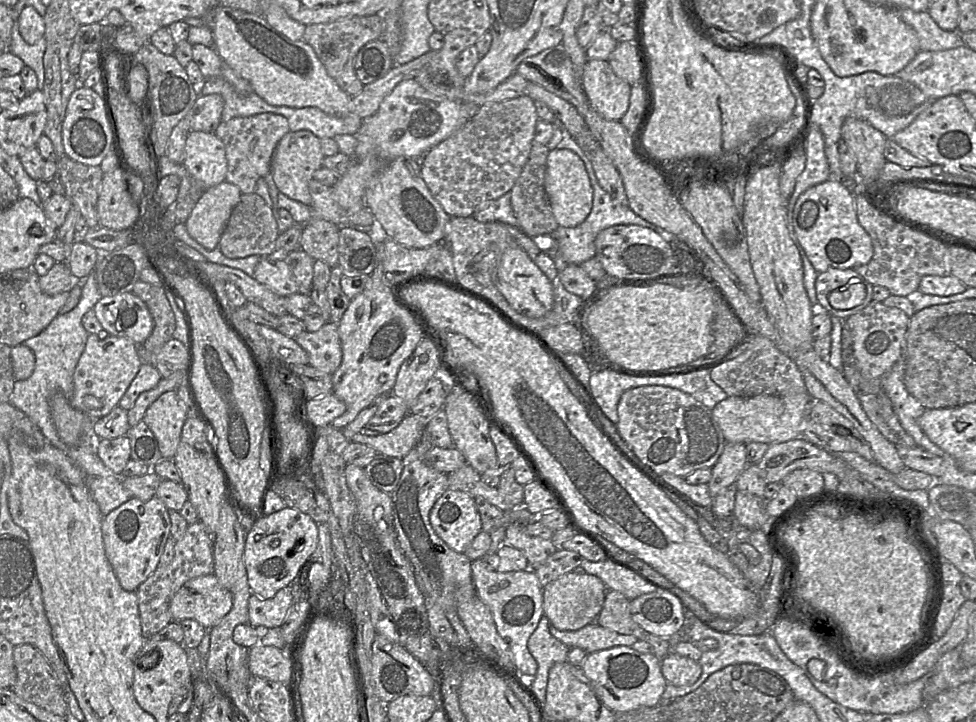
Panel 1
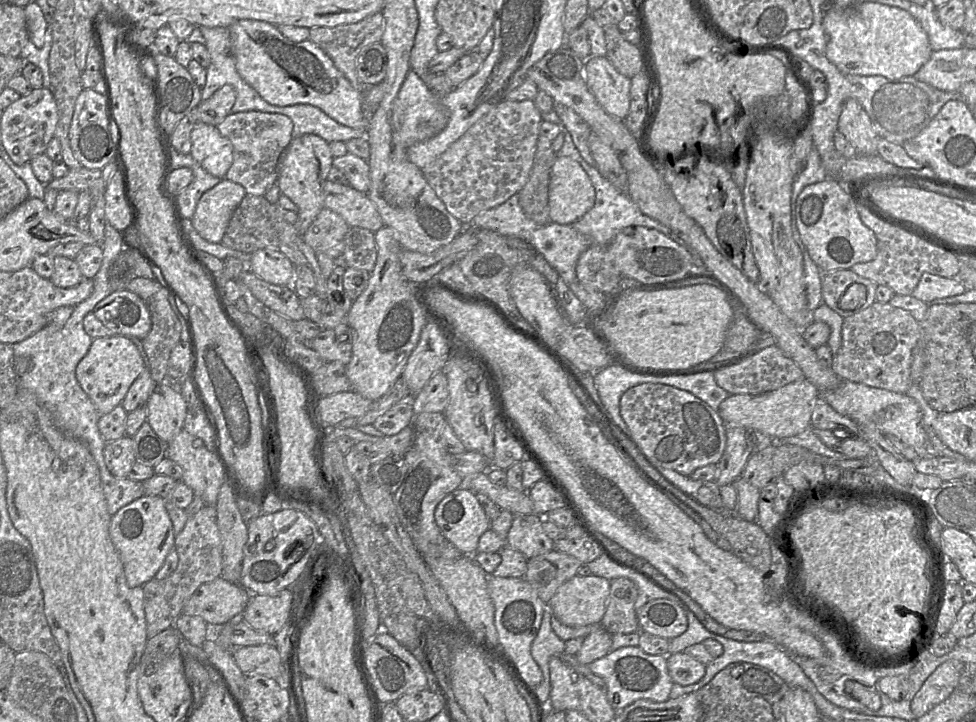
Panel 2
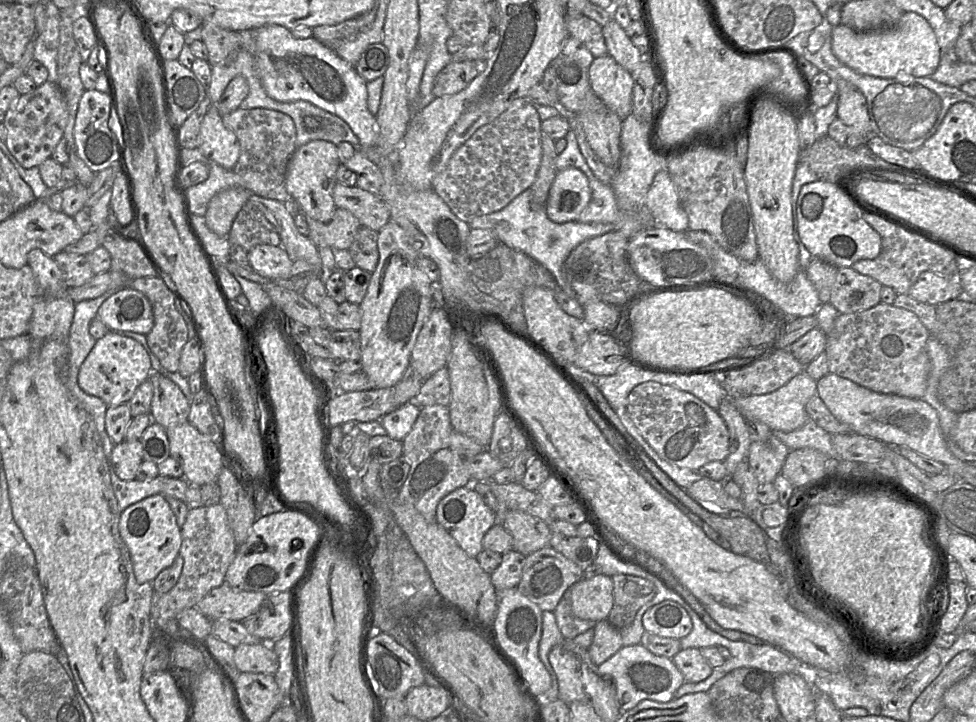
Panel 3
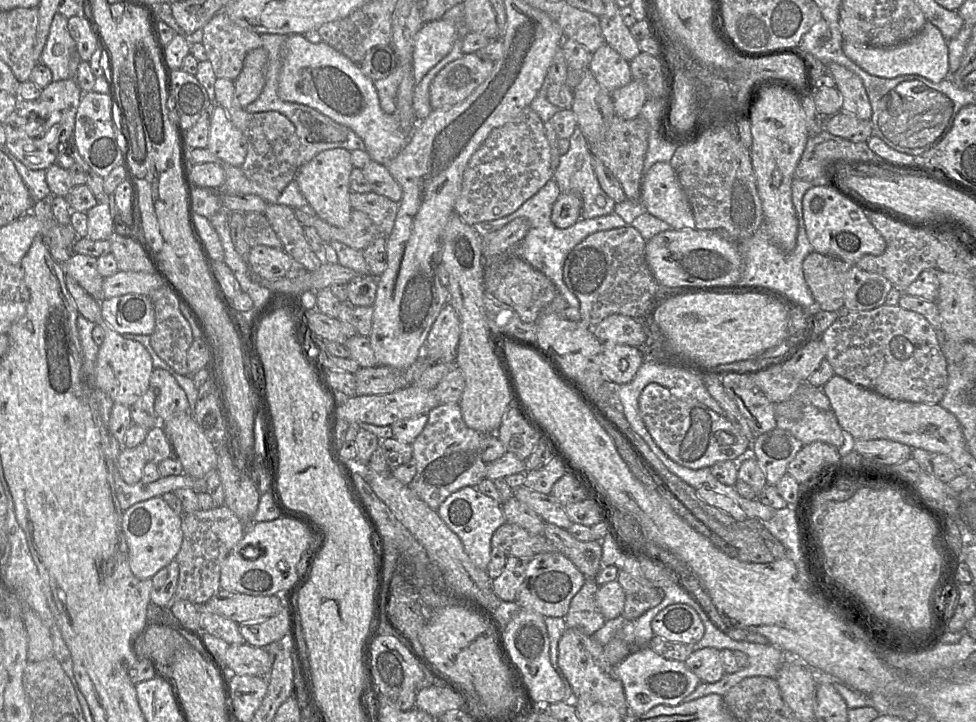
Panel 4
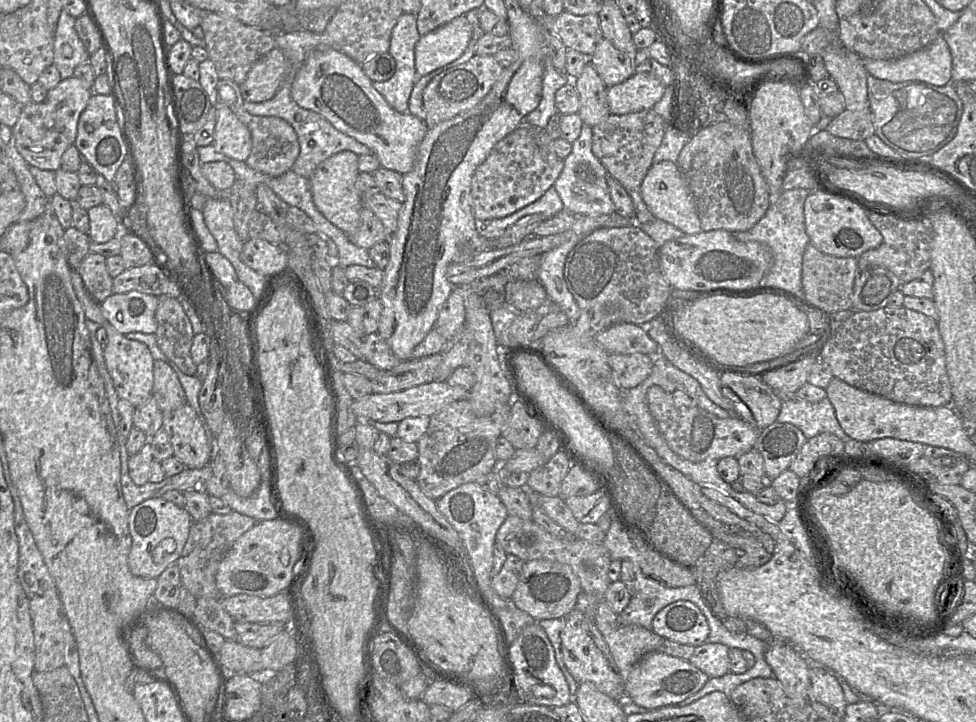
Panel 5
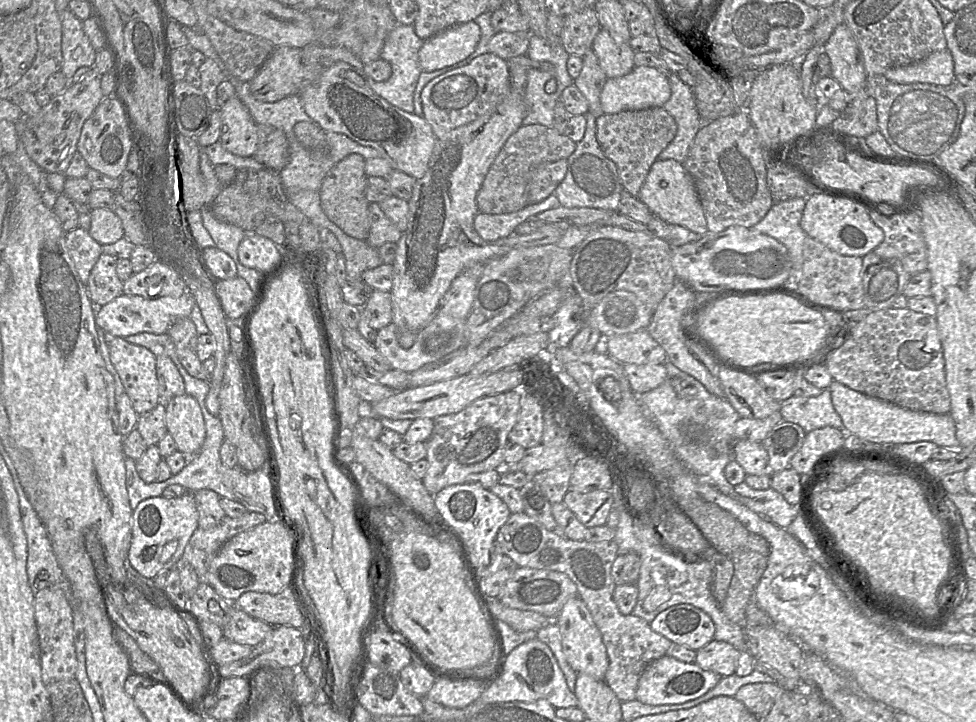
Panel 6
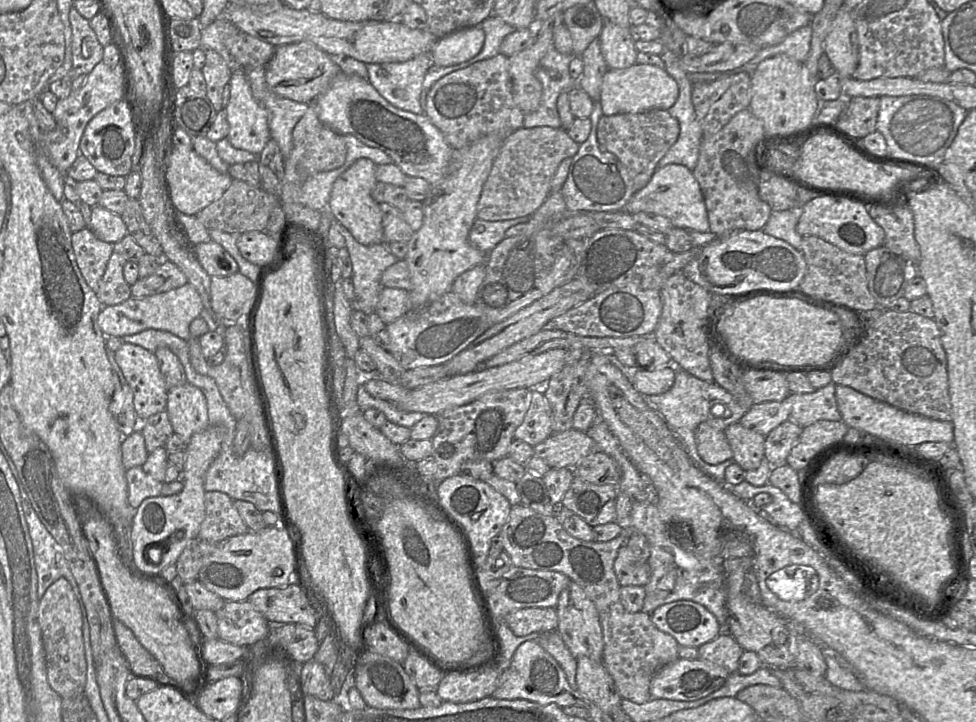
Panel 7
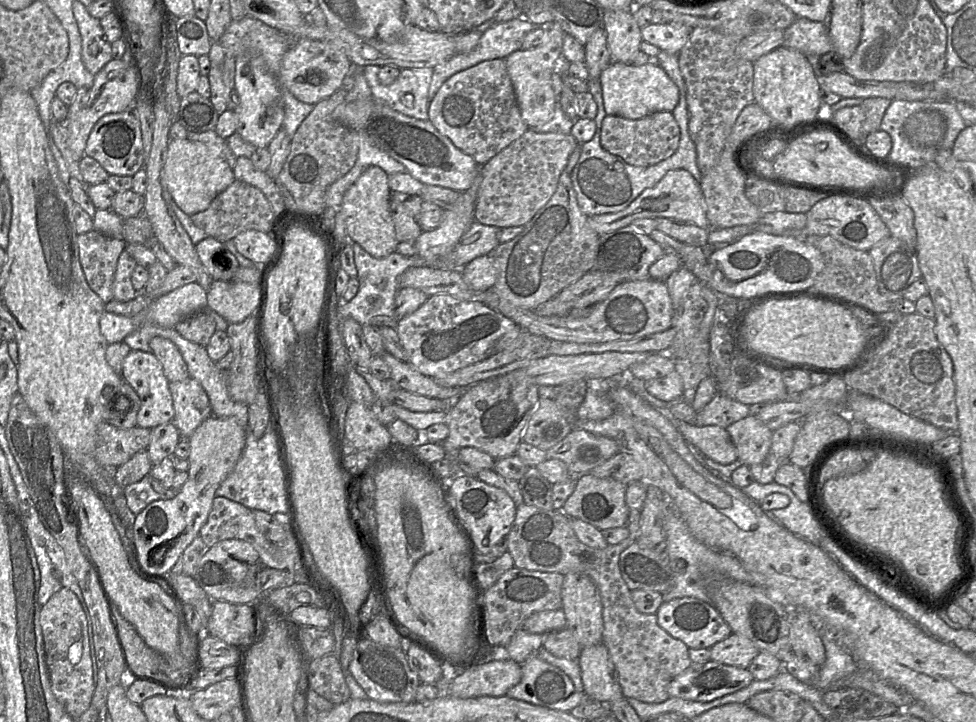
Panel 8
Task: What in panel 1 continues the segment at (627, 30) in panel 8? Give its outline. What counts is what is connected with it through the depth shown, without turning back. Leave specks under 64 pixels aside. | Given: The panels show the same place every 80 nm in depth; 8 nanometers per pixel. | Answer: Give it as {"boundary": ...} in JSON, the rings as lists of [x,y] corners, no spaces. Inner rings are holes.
{"boundary":[[[587,60],[581,79],[591,106],[605,119],[620,121],[629,107],[631,85],[618,77],[606,60]]]}

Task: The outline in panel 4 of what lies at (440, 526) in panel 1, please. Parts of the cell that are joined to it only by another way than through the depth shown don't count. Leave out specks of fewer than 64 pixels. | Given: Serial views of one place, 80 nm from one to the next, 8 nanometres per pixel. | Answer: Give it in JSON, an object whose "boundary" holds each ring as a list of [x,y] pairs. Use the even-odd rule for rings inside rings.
{"boundary":[[[466,486],[450,494],[437,508],[445,524],[459,537],[471,561],[486,570],[492,550],[493,533],[505,523],[501,504],[480,492],[476,487]]]}

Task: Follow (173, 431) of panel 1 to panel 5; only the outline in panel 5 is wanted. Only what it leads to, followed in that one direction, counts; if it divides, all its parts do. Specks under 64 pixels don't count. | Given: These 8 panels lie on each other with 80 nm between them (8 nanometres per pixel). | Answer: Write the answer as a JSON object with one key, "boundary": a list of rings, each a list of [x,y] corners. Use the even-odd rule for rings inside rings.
{"boundary":[[[154,361],[153,374],[153,396],[162,412],[173,411],[187,403],[185,391],[169,364]]]}

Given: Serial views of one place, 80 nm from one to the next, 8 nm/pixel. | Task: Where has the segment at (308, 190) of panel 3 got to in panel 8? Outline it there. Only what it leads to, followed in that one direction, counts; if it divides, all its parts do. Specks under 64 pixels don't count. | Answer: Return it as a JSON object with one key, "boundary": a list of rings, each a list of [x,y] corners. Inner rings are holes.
{"boundary":[[[368,167],[345,192],[339,207],[351,240],[376,258],[395,252],[399,243],[390,208],[392,191],[388,178],[389,175],[380,167]]]}

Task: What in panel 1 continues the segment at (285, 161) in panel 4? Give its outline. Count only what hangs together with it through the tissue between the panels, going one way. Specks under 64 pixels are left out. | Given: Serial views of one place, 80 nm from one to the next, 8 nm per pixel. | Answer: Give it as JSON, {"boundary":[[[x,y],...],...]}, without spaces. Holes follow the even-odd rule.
{"boundary":[[[260,113],[221,121],[214,133],[225,146],[227,159],[225,181],[237,186],[242,194],[255,193],[258,180],[271,174],[271,160],[275,148],[289,131],[287,119],[282,115],[272,113]]]}

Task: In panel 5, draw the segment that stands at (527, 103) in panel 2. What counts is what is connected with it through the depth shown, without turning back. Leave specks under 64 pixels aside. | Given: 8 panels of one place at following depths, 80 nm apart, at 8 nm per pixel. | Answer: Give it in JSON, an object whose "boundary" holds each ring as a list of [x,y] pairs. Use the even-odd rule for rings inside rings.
{"boundary":[[[524,121],[493,147],[473,175],[471,198],[476,220],[503,218],[535,202],[554,186],[563,167],[547,132]]]}

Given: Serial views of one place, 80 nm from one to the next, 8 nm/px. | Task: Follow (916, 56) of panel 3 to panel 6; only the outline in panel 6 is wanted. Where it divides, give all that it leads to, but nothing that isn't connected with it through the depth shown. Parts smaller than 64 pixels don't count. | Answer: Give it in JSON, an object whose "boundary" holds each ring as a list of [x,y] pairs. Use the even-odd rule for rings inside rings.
{"boundary":[[[950,50],[935,51],[909,65],[888,69],[883,76],[894,83],[928,83],[948,86],[954,79],[954,63]]]}

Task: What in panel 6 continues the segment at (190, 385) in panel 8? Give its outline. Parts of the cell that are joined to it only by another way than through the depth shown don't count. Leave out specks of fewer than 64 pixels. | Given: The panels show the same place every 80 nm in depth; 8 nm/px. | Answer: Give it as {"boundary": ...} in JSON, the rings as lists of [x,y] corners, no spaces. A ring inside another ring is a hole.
{"boundary":[[[185,393],[164,404],[166,426],[177,450],[188,457],[196,455],[206,436],[205,421],[197,400]]]}

